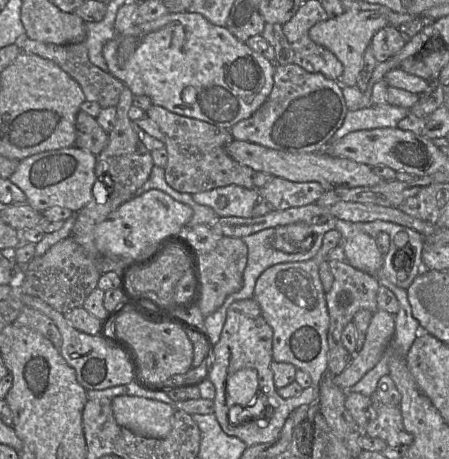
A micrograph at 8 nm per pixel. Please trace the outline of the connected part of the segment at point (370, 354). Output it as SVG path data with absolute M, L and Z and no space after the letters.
M378 309L372 316L362 349L353 354L351 363L342 373L334 376L334 383L341 389L347 390L359 382L362 377L381 360L393 339L394 333L395 316L386 311Z

